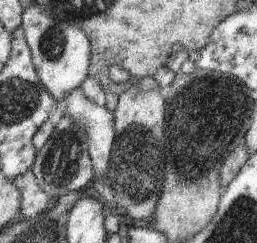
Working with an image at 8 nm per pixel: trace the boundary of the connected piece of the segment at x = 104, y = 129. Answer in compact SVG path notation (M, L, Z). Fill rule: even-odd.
M78 86L59 101L58 115L70 118L74 124L86 130L90 161L94 166L94 180L106 179L112 148L116 141L113 112L86 97Z

